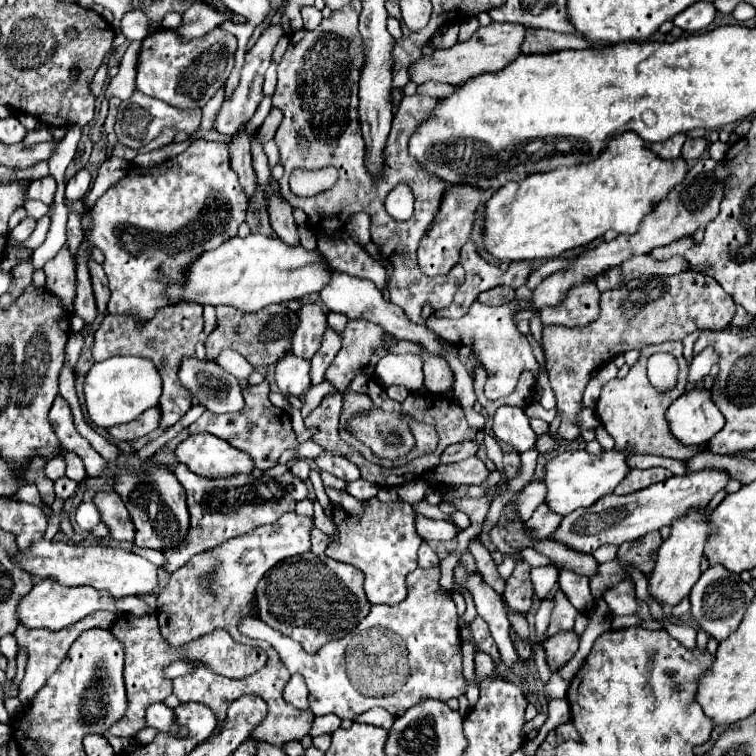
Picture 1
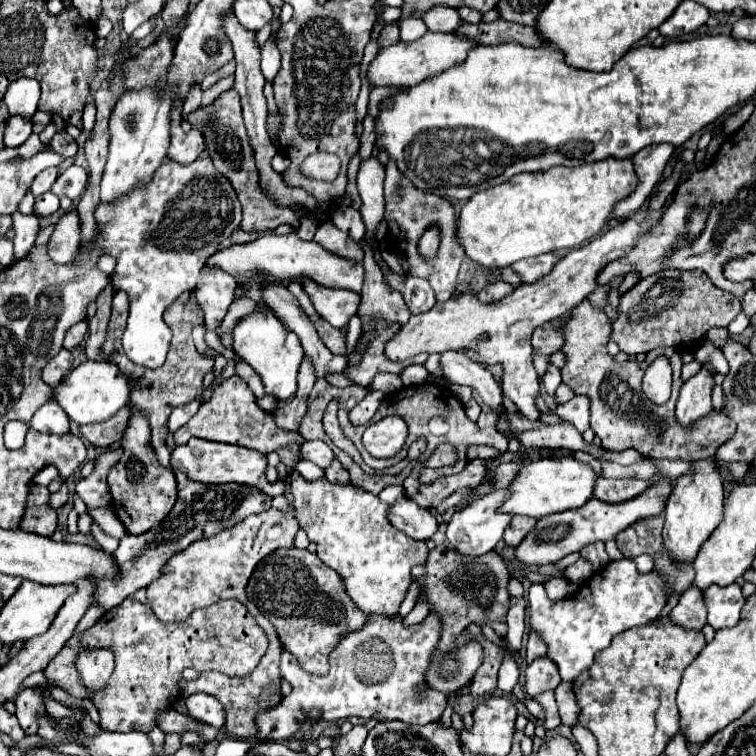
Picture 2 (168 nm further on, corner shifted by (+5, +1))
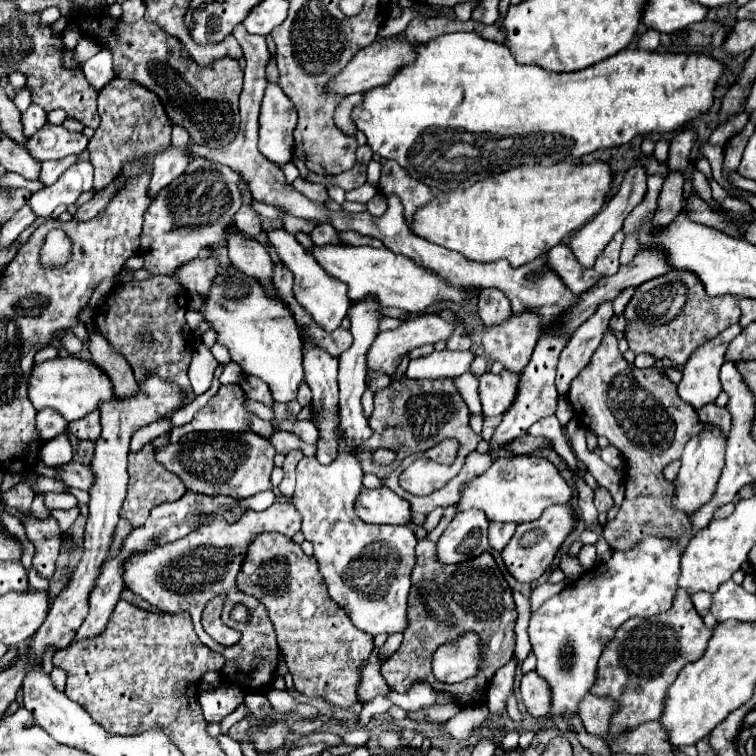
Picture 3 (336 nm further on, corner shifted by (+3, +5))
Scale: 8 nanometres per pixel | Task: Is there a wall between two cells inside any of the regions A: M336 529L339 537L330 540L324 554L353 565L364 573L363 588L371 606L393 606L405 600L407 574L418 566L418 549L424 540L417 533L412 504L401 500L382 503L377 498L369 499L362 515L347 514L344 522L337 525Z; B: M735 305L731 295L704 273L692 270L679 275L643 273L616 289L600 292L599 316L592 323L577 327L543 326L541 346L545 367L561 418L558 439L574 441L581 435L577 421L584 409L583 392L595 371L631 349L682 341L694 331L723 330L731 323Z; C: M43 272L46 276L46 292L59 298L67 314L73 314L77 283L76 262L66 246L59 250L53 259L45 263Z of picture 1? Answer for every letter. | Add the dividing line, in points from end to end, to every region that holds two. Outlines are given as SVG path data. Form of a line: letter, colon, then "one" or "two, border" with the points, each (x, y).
A: one
B: one
C: one

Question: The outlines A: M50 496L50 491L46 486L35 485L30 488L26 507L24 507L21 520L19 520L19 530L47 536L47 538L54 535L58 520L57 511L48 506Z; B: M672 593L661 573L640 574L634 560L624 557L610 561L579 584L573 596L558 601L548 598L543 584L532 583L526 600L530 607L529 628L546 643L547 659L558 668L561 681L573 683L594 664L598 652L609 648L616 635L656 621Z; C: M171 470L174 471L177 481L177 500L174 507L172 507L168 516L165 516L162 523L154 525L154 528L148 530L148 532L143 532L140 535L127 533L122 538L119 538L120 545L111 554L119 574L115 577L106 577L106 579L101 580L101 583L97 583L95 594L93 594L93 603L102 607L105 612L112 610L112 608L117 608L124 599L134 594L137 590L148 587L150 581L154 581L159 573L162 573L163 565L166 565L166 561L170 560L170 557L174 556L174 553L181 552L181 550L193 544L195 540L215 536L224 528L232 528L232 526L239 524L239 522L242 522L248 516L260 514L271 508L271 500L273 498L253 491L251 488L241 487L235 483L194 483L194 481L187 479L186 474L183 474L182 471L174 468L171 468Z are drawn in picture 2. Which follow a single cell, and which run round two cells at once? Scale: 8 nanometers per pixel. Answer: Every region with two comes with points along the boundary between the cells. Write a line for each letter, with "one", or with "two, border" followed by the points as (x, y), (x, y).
A: one
B: one
C: one

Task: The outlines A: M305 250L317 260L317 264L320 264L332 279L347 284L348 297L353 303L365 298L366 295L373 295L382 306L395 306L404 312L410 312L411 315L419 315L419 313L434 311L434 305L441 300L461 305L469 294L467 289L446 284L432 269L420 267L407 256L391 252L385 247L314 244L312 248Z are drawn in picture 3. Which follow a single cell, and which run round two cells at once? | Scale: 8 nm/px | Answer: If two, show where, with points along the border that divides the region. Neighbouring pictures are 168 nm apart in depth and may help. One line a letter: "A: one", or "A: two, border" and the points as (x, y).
A: one

